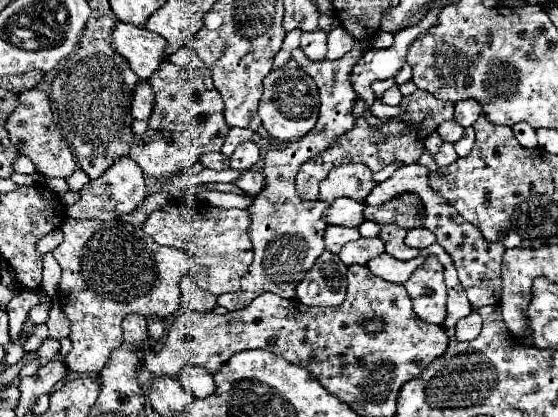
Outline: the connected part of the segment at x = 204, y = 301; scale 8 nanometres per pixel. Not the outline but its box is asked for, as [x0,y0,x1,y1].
[179,274,217,311]

